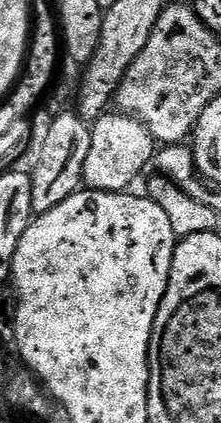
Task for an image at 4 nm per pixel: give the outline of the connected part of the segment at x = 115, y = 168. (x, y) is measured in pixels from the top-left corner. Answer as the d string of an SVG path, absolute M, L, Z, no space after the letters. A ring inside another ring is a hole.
M107 113L93 120L90 128L92 145L84 160L83 184L91 191L125 192L129 183L138 179L138 174L154 162L156 144L149 129L140 120L121 113Z

